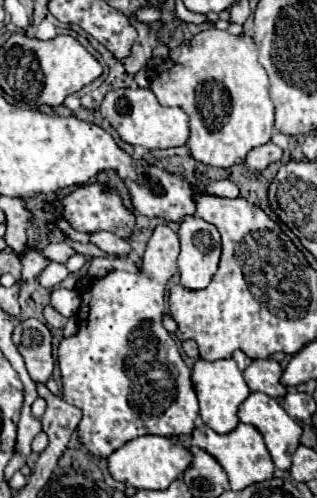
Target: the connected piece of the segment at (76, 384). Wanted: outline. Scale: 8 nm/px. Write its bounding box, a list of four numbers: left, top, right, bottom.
[58,226,198,456]

